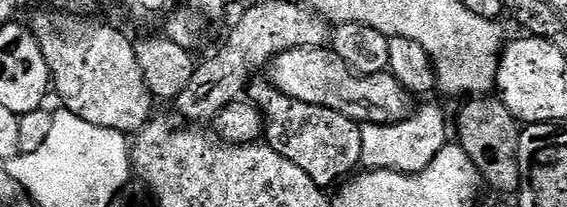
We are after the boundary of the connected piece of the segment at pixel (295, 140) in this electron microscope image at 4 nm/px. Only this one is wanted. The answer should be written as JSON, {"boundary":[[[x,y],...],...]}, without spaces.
{"boundary":[[[272,94],[272,97],[262,104],[262,113],[265,119],[263,139],[268,147],[274,149],[282,158],[294,162],[298,170],[306,170],[308,177],[321,190],[327,189],[327,184],[335,185],[343,181],[353,171],[351,168],[357,167],[361,161],[361,125],[355,120],[334,110],[310,106],[306,102],[291,100],[288,96],[279,94]]]}

